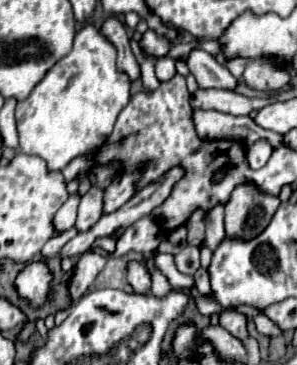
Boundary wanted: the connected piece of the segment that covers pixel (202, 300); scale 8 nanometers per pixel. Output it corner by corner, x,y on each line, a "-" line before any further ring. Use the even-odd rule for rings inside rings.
196,286
193,287
190,293
193,295
197,309
201,314
210,316
213,313
221,314
224,311
224,309
217,302
201,295

